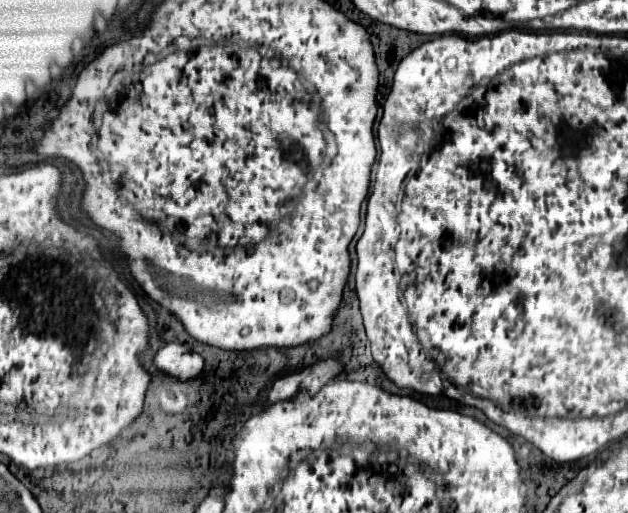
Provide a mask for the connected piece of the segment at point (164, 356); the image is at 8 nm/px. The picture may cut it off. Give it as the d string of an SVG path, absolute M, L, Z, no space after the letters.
M169 343L155 355L155 365L177 379L195 379L205 371L205 359L195 351L185 351L179 343Z

